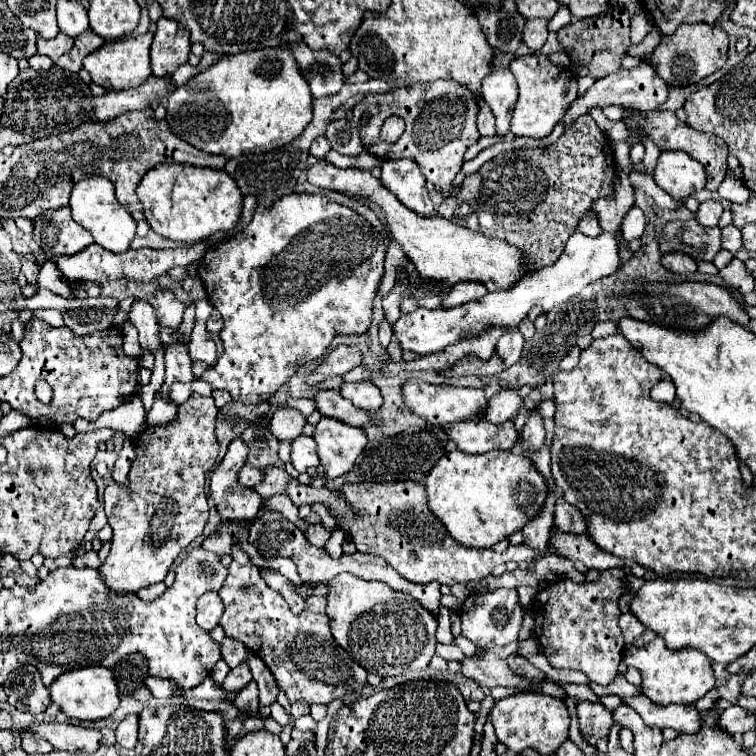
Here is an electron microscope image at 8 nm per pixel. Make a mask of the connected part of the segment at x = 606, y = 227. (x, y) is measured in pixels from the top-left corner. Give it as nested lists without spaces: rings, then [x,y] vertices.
[[[619,172],[613,180],[615,190],[611,198],[599,198],[597,202],[591,204],[591,212],[597,216],[601,234],[597,238],[580,240],[580,235],[572,235],[557,260],[557,264],[529,272],[523,280],[519,280],[513,288],[503,290],[503,292],[489,292],[483,300],[479,302],[469,302],[463,306],[455,306],[449,310],[427,310],[427,308],[417,308],[415,312],[401,314],[401,318],[395,322],[393,330],[397,340],[401,342],[403,350],[413,350],[419,356],[433,354],[433,352],[443,352],[449,344],[455,344],[463,340],[463,336],[469,334],[481,334],[483,330],[489,328],[517,328],[519,322],[527,316],[529,308],[533,306],[543,306],[545,312],[551,308],[567,302],[571,296],[575,296],[579,290],[583,290],[587,284],[605,278],[621,266],[619,260],[619,232],[621,232],[621,222],[625,214],[633,208],[635,204],[635,194],[631,180],[627,172]]]

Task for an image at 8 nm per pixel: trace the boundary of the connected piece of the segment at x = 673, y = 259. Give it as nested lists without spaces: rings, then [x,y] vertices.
[[[673,252],[673,254],[665,254],[661,258],[661,266],[669,272],[677,272],[677,274],[689,274],[697,270],[697,262],[691,256],[685,256],[681,252]]]

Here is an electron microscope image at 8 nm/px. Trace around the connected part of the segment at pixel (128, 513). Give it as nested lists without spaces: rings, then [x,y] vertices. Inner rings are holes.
[[[191,394],[191,398],[179,406],[175,422],[167,426],[147,426],[135,440],[135,458],[127,474],[127,484],[111,482],[105,488],[105,514],[109,526],[113,528],[111,552],[101,564],[99,572],[103,574],[107,586],[115,592],[137,592],[149,584],[161,582],[175,558],[185,550],[195,538],[203,534],[203,528],[209,518],[207,494],[205,494],[205,472],[215,464],[219,456],[219,442],[215,438],[215,416],[217,406],[213,396]]]

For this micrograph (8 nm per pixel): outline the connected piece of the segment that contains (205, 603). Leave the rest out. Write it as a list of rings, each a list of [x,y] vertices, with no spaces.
[[[207,592],[197,602],[197,624],[203,630],[211,630],[219,624],[219,618],[223,614],[223,604],[217,592]]]

